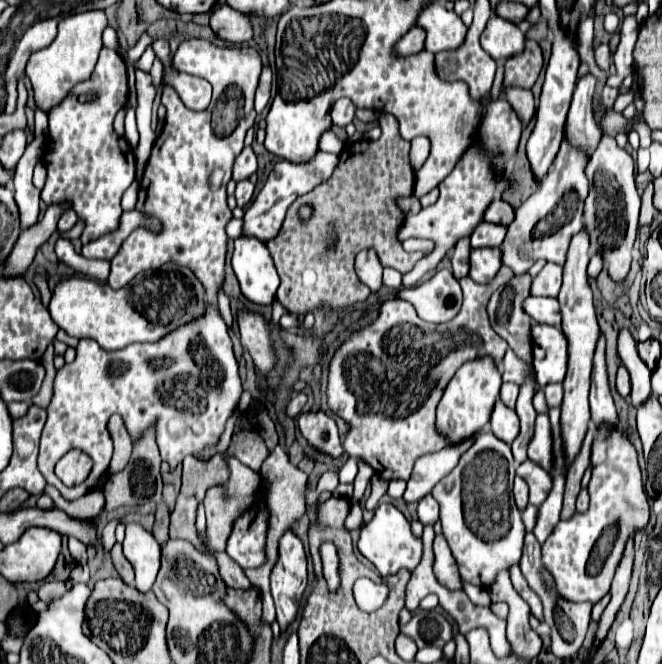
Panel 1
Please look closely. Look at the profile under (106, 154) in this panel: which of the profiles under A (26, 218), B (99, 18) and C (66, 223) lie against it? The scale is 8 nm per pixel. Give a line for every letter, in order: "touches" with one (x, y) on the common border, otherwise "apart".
A: touches (47, 135)
B: touches (79, 82)
C: touches (76, 213)

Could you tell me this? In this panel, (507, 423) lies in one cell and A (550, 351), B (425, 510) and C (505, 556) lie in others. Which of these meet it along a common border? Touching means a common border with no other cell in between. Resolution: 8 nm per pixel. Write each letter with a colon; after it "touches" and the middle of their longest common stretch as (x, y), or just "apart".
A: apart
B: apart
C: touches (498, 437)

